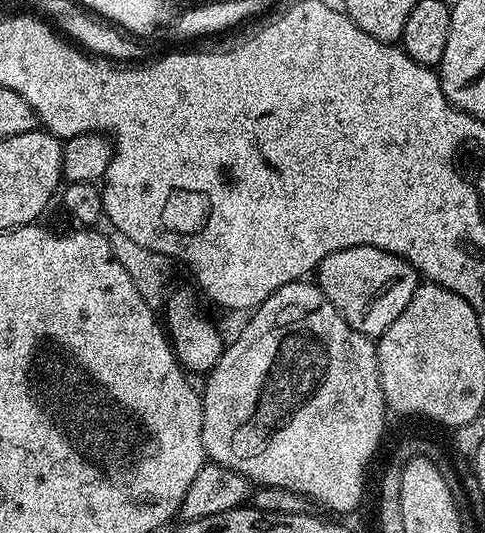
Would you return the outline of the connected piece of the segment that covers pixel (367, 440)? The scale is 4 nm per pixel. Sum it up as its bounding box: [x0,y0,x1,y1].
[202,280,386,516]

